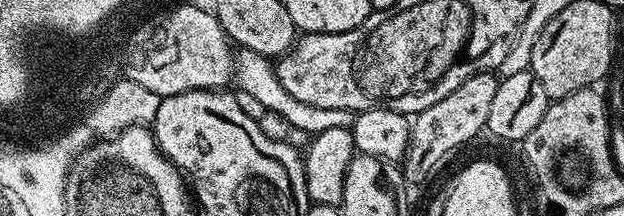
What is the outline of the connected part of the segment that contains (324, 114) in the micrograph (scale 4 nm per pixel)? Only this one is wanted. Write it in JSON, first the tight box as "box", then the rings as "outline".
{"box":[235,48,355,135],"outline":[[[238,48],[235,53],[235,85],[238,85],[253,101],[258,101],[269,113],[282,117],[293,129],[312,135],[327,131],[330,127],[350,128],[355,116],[354,110],[339,107],[311,107],[311,103],[299,103],[295,95],[287,95],[287,87],[279,83],[274,62],[250,49]]]}

